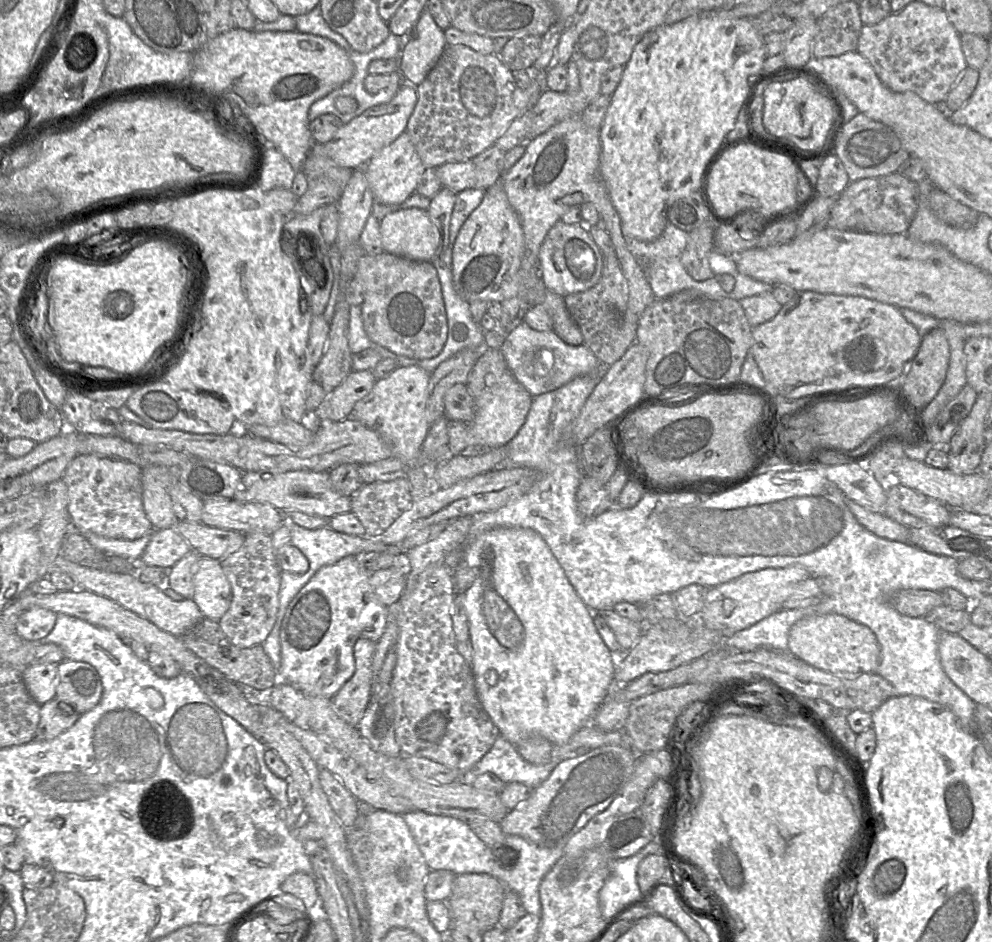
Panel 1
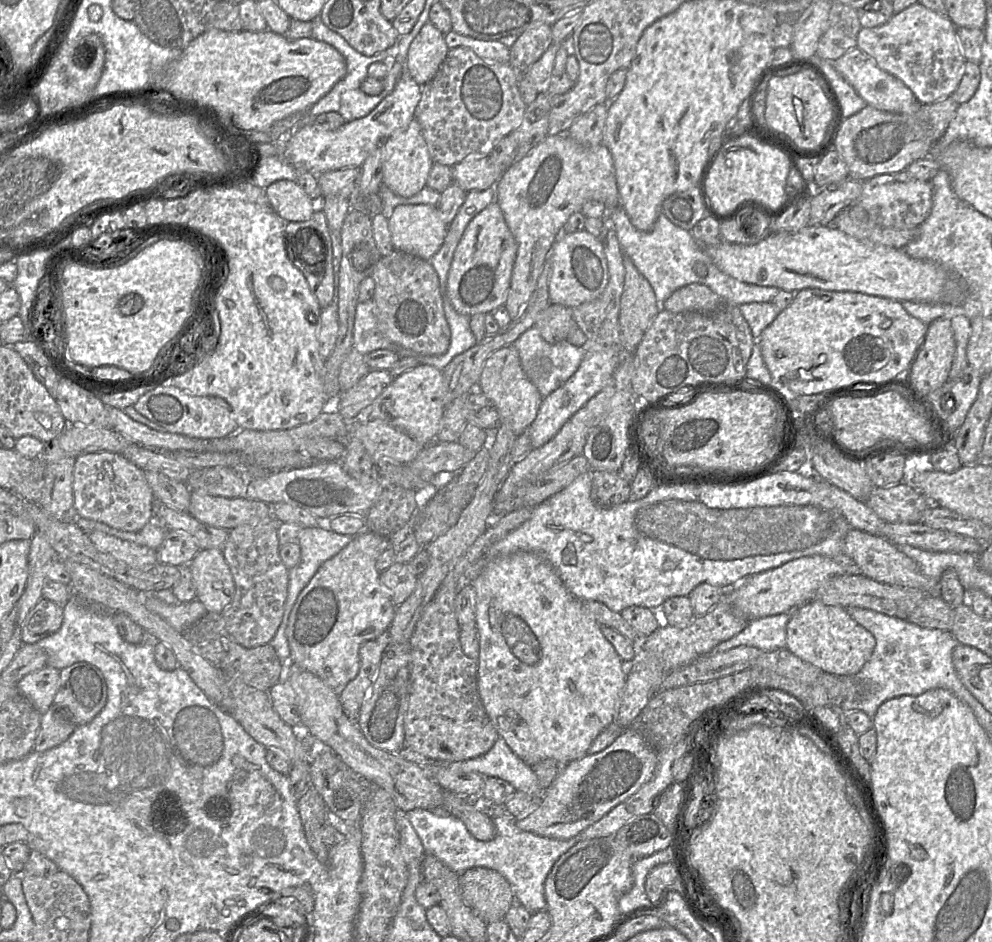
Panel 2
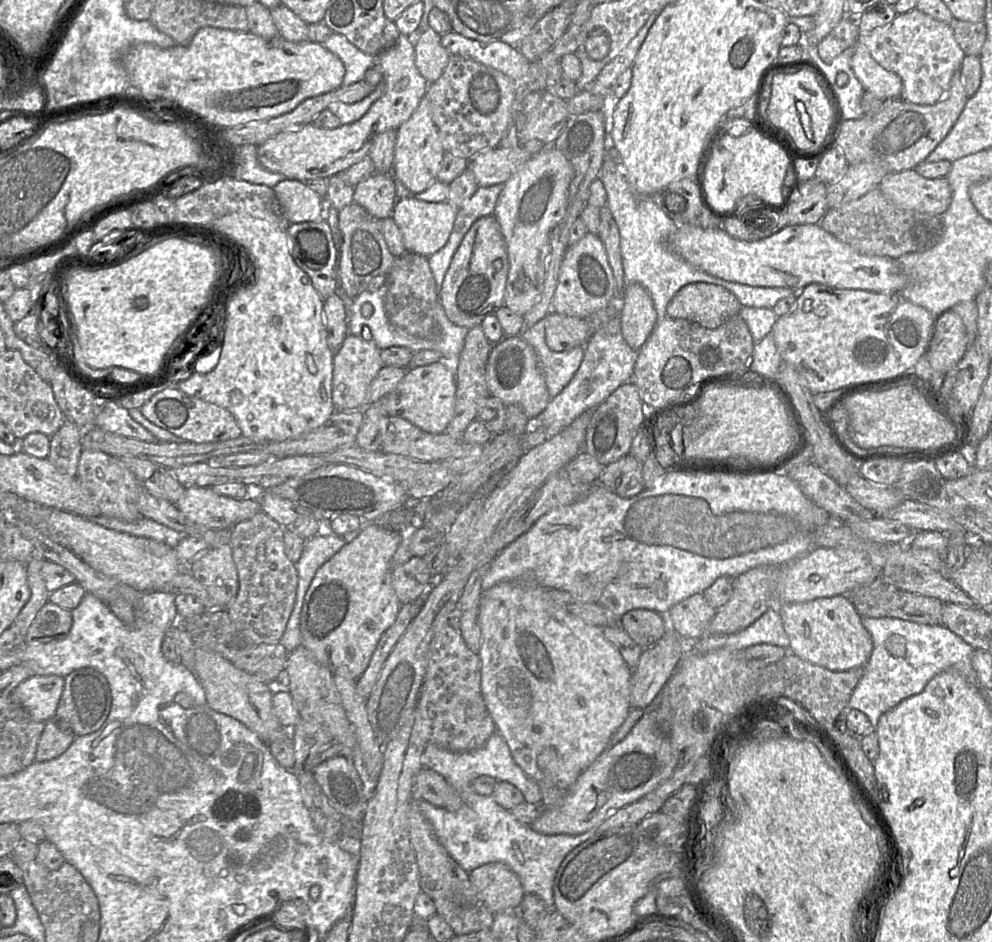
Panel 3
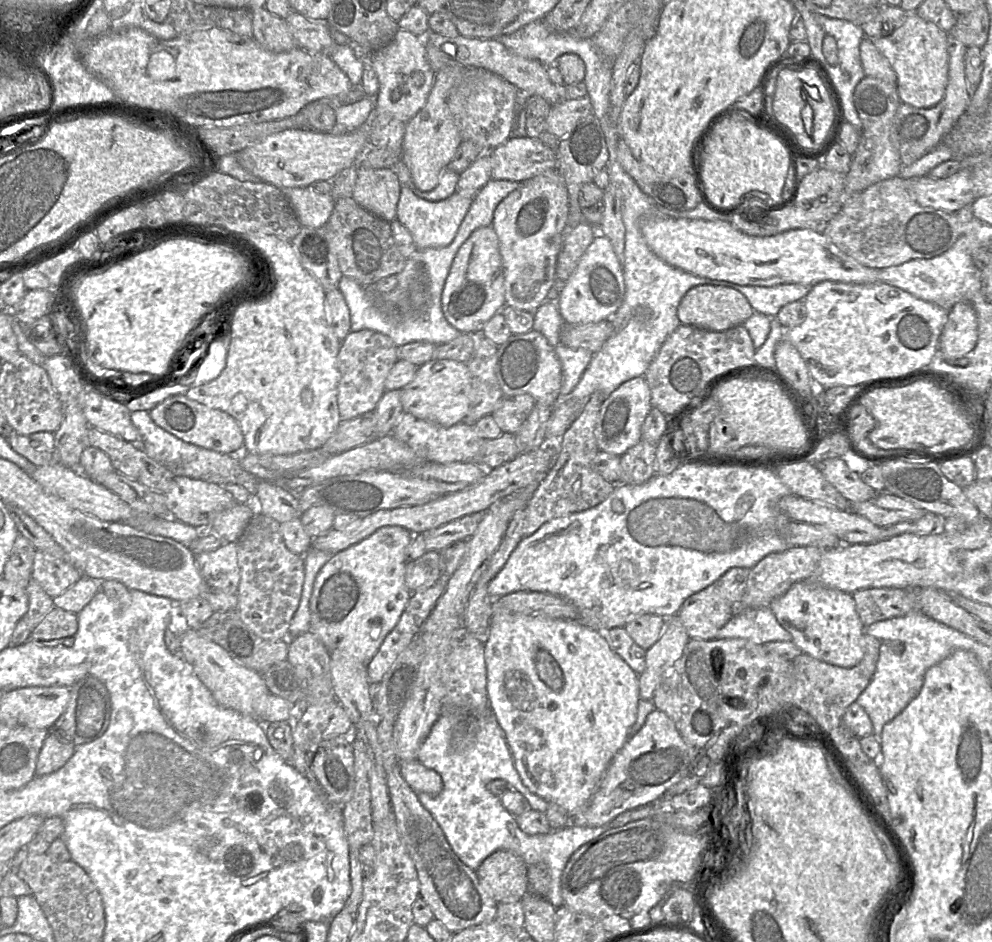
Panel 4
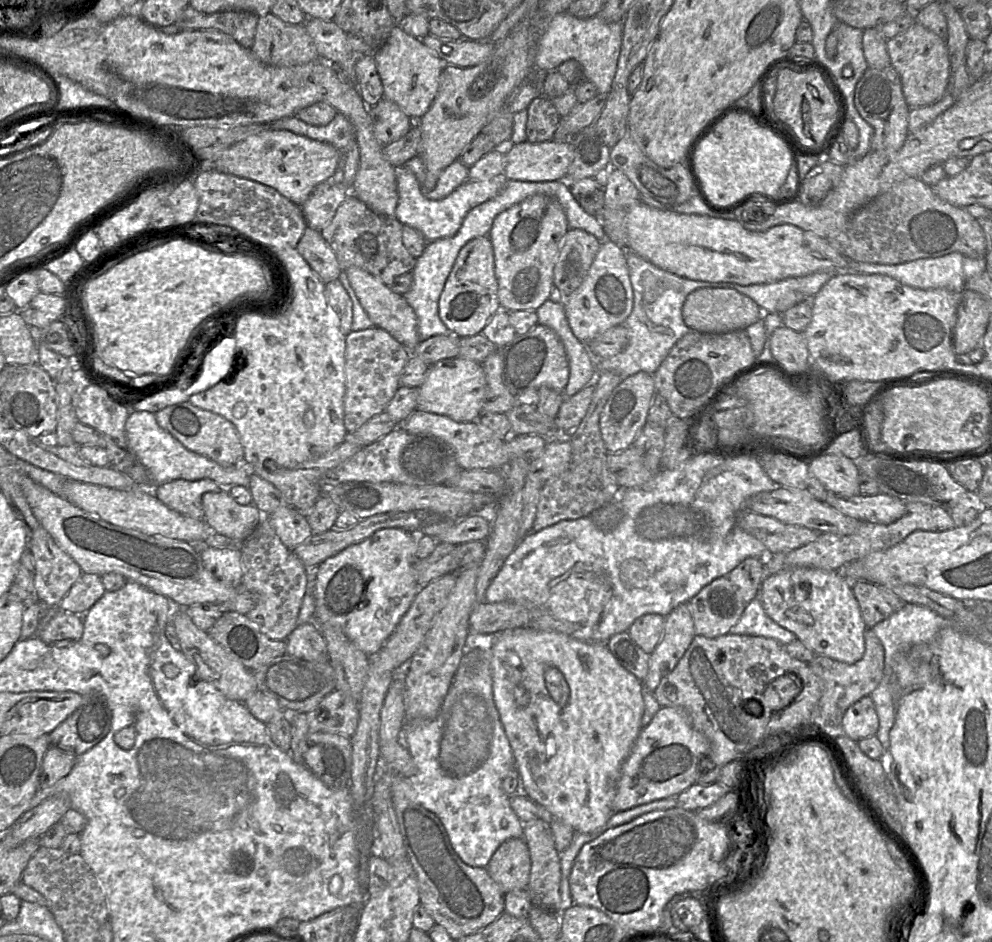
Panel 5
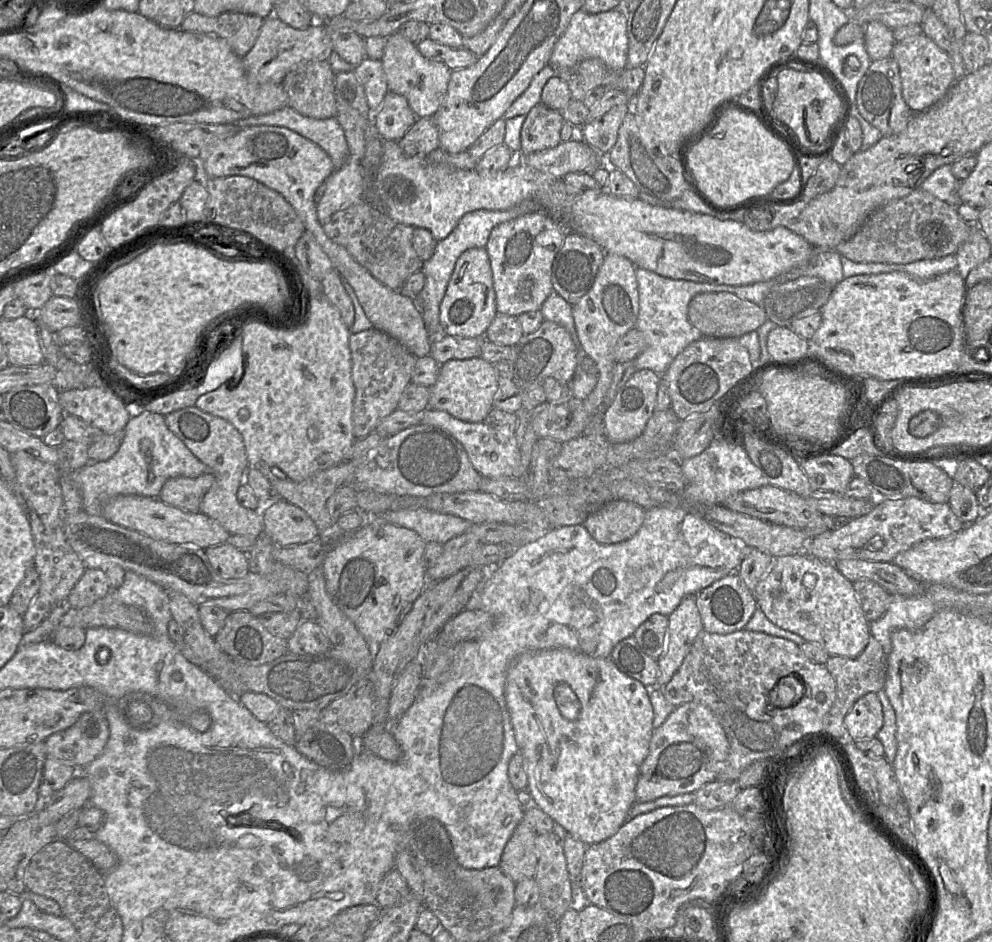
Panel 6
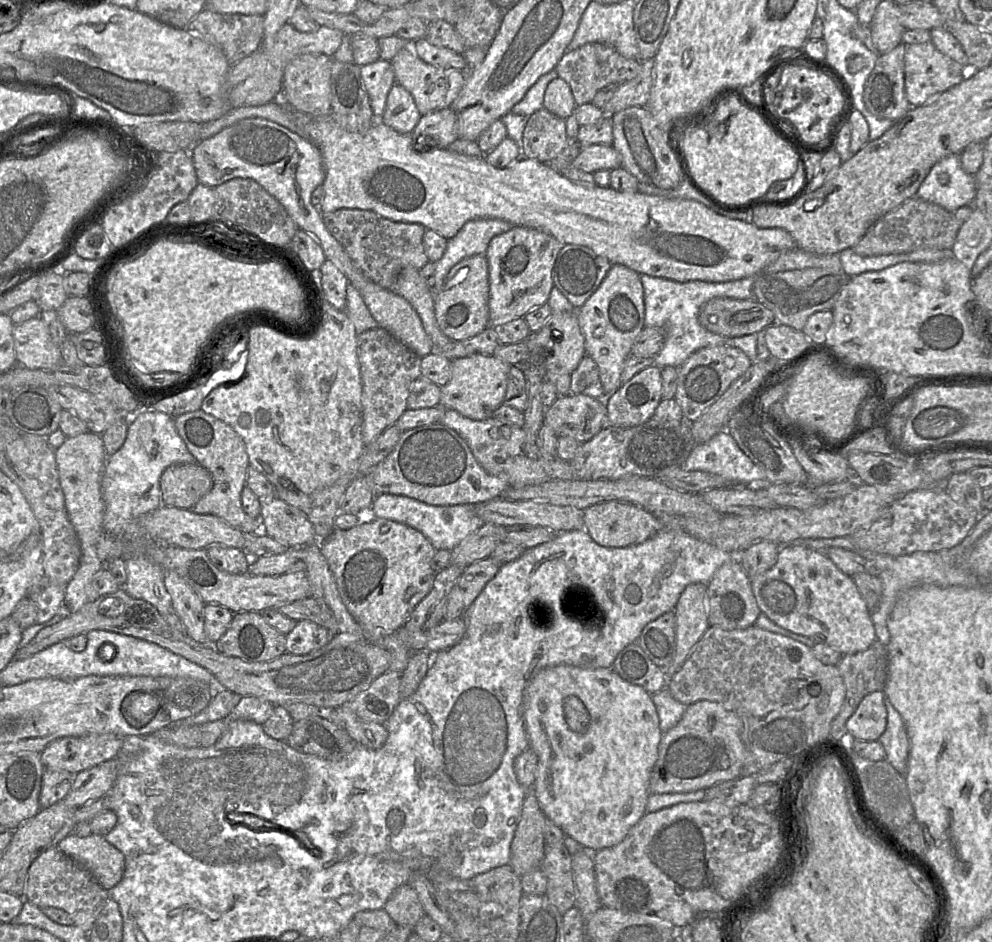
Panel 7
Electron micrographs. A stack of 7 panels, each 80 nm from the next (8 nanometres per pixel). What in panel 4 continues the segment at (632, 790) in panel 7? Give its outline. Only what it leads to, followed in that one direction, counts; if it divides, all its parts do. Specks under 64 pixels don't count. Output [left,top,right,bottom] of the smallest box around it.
[484,612,640,815]

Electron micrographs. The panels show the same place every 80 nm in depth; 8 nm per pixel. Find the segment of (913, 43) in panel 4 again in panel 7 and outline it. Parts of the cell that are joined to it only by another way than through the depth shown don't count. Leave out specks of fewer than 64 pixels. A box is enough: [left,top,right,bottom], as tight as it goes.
[904,41,971,107]

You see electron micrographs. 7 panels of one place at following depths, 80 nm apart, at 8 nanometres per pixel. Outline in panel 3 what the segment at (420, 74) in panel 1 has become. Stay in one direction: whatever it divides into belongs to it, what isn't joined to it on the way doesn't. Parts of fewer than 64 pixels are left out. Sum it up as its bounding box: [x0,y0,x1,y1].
[415,27,450,83]

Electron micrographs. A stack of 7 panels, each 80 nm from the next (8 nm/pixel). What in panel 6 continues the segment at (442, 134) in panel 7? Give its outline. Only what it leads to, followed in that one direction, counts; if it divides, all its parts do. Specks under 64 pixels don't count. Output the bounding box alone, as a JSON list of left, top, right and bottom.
[398,117,439,156]

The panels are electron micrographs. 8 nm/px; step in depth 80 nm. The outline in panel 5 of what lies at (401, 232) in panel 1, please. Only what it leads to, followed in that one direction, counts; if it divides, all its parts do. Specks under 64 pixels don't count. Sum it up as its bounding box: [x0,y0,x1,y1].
[395,167,508,242]

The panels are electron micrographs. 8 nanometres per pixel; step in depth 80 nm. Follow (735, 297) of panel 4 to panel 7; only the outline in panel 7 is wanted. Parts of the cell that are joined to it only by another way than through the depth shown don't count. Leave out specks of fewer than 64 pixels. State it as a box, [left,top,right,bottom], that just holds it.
[698,298,775,337]

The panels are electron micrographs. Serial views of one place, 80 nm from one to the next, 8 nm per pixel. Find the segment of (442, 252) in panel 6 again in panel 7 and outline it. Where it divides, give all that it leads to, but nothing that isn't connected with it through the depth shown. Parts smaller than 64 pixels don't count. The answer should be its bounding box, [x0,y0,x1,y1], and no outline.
[431,218,513,301]

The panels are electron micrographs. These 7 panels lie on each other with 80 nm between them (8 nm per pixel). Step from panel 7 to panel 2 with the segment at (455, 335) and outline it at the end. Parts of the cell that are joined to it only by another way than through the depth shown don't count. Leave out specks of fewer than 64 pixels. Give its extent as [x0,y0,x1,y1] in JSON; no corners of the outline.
[446,201,517,317]

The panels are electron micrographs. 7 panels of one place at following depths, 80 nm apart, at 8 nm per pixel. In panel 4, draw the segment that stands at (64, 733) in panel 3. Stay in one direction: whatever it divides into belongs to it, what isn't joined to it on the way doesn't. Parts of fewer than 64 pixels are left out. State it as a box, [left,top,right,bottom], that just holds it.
[36,730,75,776]

